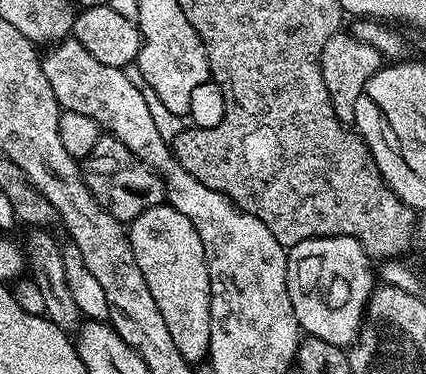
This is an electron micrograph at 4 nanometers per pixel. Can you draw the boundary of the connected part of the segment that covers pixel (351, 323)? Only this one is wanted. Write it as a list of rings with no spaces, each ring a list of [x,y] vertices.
[[[317,237],[293,245],[287,251],[287,288],[300,328],[314,339],[350,348],[359,337],[367,302],[377,286],[371,266],[367,251],[353,237]]]

